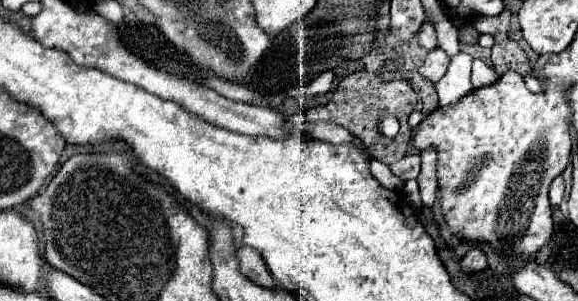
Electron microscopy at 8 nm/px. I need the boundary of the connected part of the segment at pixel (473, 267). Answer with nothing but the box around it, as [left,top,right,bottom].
[461,250,487,274]

